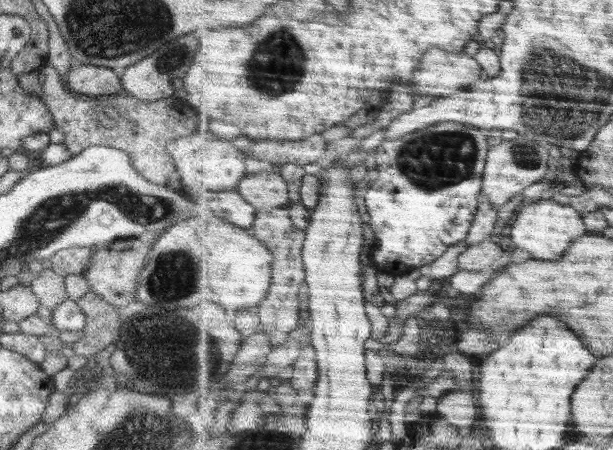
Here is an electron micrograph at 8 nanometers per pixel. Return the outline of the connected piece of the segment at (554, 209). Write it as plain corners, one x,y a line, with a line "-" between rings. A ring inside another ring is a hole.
540,199
538,203
523,205
518,211
518,219
512,226
510,239
515,245
530,251
536,259
550,259
558,261
564,257
566,249
576,241
578,237
584,237
588,233
584,225
584,217
570,205
564,205
554,199

